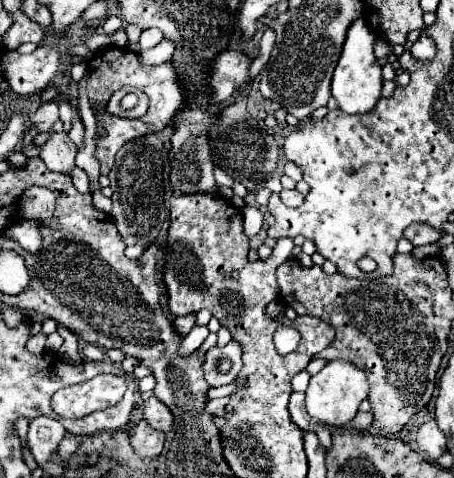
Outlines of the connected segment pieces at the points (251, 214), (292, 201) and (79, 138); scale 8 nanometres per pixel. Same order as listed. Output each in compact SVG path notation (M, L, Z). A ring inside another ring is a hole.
M246 205L244 211L242 211L242 217L244 217L244 233L248 237L254 237L262 225L264 225L264 213L252 205Z
M290 189L290 191L282 191L280 193L280 199L288 205L288 207L298 207L298 205L302 205L302 201L304 201L304 195L300 193L300 191L296 191L296 189Z
M74 117L74 125L72 125L72 129L70 129L68 135L76 143L76 147L82 149L82 145L84 145L84 125L82 125L82 121L78 117Z

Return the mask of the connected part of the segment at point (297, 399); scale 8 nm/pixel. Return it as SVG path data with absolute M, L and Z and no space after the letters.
M292 393L290 395L290 415L292 415L292 421L302 429L302 431L310 431L310 417L306 413L306 407L304 407L304 393Z

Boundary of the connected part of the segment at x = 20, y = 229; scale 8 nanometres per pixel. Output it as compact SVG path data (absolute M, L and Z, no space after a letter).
M26 219L14 221L14 223L6 229L6 235L8 235L10 239L18 241L24 251L28 251L28 253L34 255L34 253L38 253L40 247L42 247L42 235L40 235L40 231L38 231L38 225L40 225L40 221L36 221L36 219L32 219L32 221L26 221Z

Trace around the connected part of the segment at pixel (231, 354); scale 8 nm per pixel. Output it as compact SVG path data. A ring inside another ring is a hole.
M230 341L224 347L212 347L206 351L204 377L210 387L222 387L232 383L242 367L240 343Z

